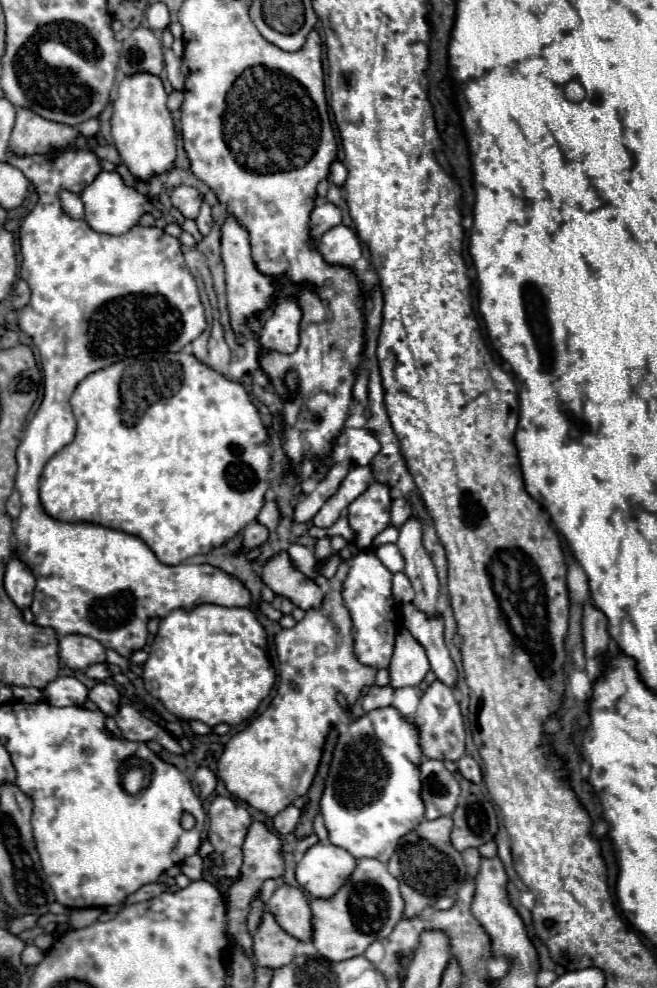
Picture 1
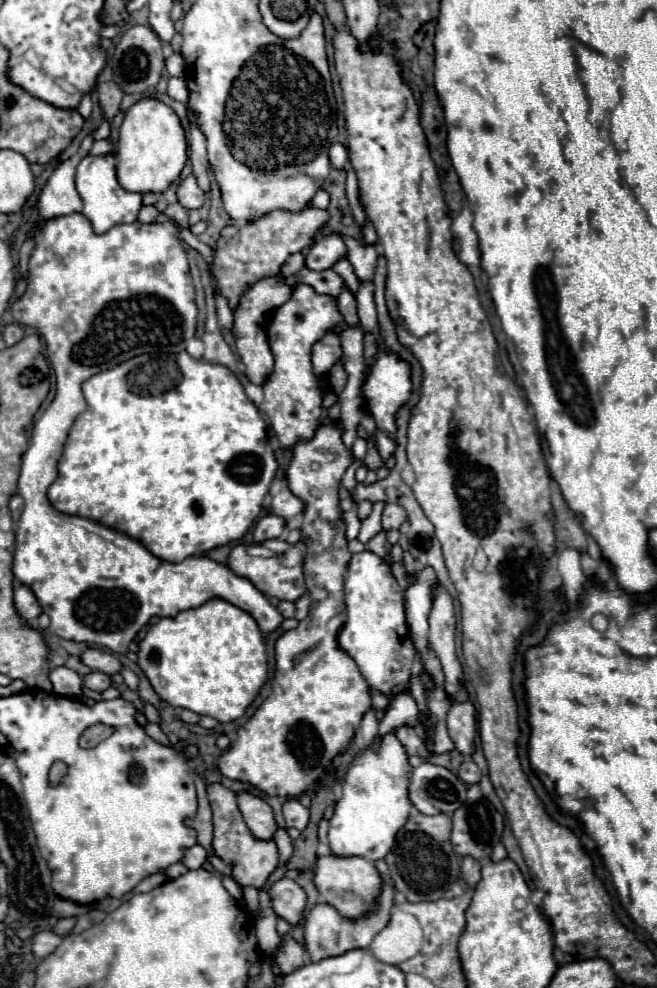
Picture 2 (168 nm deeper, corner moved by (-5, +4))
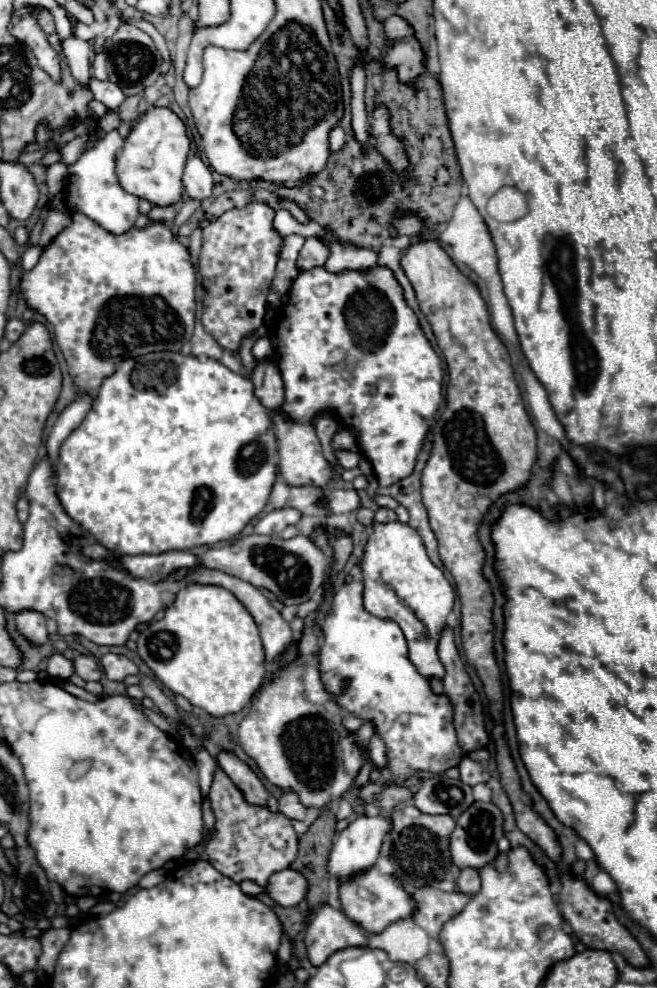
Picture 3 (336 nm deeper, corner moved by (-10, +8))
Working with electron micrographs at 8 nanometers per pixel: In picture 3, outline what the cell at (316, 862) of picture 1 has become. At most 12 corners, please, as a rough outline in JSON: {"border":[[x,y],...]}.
{"border":[[376,866],[340,884],[366,934],[410,918],[414,898]]}

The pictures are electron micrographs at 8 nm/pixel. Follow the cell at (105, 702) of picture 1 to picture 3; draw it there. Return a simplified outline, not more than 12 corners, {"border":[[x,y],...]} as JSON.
{"border":[[78,656],[74,672],[82,680],[100,680],[102,670],[94,656]]}

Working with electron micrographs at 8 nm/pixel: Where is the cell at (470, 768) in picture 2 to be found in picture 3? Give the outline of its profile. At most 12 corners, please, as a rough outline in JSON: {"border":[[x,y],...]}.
{"border":[[462,758],[458,770],[464,784],[476,786],[490,780],[480,762]]}

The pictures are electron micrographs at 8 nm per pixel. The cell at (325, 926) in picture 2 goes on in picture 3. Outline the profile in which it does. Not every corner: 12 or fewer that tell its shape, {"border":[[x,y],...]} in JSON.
{"border":[[322,904],[306,928],[312,966],[342,948],[366,946],[344,912]]}

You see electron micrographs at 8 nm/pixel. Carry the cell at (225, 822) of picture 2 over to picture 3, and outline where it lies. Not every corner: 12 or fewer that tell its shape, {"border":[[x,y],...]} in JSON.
{"border":[[222,768],[204,856],[234,882],[266,886],[296,860],[290,818],[246,802]]}

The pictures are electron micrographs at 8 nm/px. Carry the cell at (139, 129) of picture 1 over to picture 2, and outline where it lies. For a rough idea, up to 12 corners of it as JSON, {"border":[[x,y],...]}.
{"border":[[137,100],[123,118],[117,178],[165,192],[187,162],[173,108]]}

